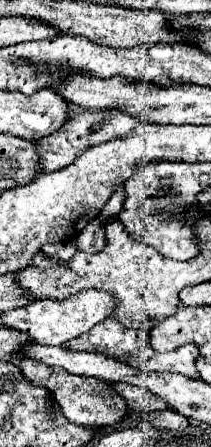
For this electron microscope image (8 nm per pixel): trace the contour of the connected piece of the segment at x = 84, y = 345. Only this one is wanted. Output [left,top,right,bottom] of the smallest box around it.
[66,319,154,361]

